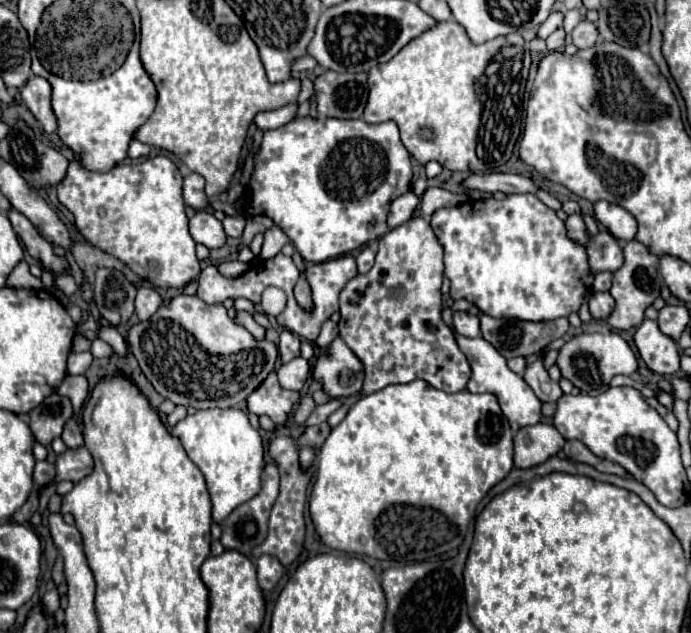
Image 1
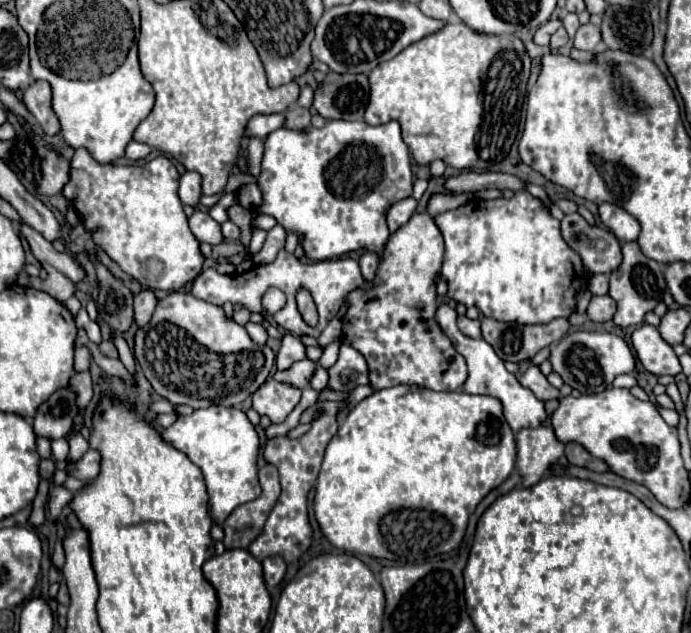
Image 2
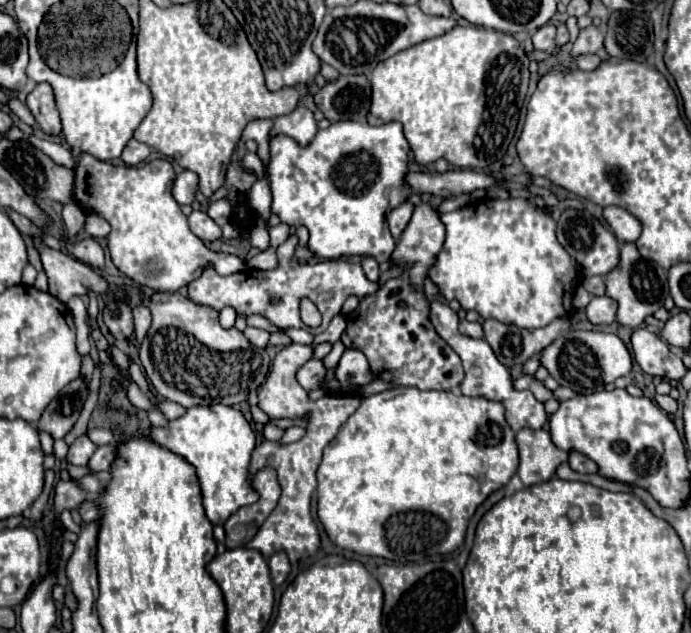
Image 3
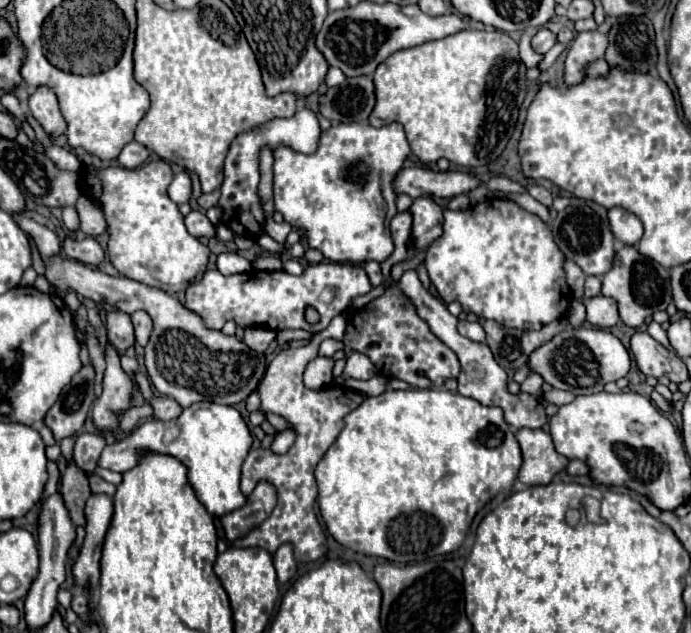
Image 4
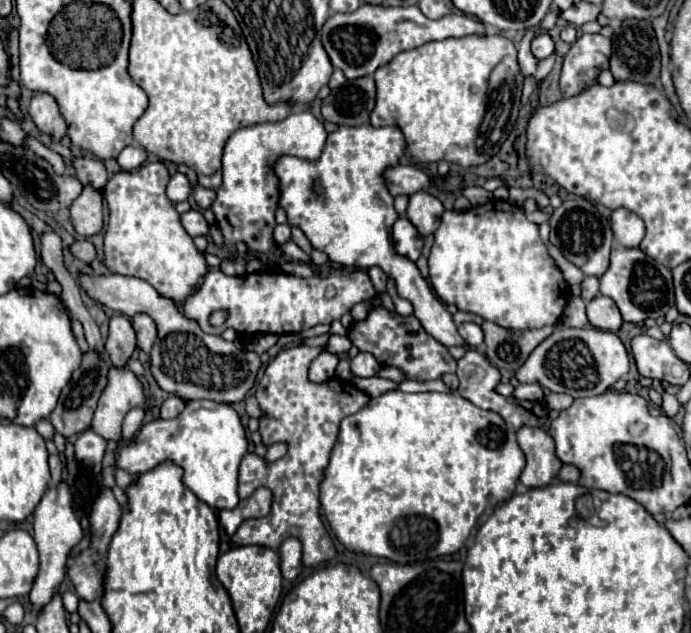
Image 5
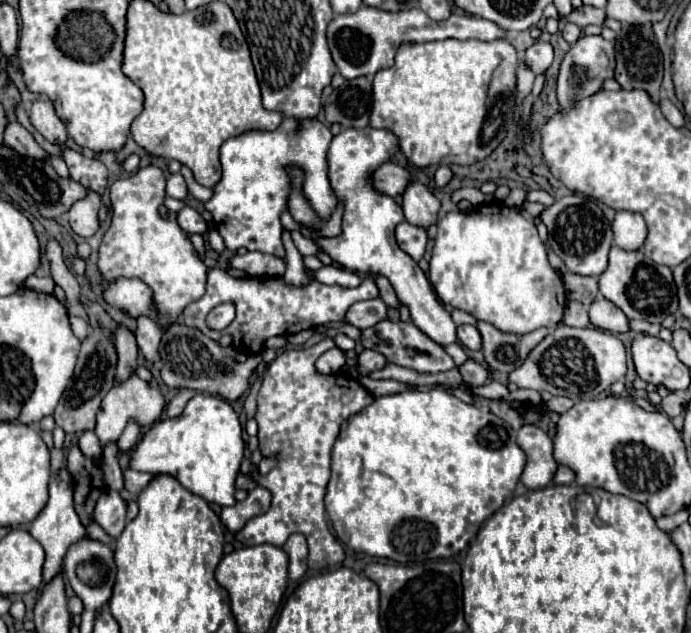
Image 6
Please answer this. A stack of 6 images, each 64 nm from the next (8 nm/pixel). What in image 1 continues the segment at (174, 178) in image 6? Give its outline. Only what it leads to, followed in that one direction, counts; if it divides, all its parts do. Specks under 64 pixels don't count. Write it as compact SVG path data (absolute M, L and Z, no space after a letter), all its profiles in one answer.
M188 174L184 178L184 186L182 186L182 196L184 202L188 206L192 206L194 210L202 210L208 206L208 198L204 194L204 178L200 174Z

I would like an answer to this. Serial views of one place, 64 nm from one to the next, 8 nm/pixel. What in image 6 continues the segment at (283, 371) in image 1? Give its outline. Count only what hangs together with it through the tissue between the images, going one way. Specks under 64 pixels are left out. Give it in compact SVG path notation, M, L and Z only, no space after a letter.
M334 346L320 356L320 360L316 362L316 368L320 368L320 372L324 372L324 374L332 374L332 372L340 372L344 364L346 364L344 352Z

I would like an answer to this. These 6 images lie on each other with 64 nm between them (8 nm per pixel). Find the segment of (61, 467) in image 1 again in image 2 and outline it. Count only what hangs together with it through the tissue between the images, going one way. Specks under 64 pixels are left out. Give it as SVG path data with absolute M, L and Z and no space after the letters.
M90 448L78 462L70 464L68 474L90 482L100 474L100 460L102 460L102 454L98 450L94 450L94 448Z

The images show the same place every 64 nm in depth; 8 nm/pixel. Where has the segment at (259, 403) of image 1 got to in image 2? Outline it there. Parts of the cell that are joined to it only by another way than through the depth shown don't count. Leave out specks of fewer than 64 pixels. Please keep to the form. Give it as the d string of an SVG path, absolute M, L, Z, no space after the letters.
M268 378L252 396L252 408L258 414L266 414L272 423L283 422L288 414L300 404L302 390L288 382Z

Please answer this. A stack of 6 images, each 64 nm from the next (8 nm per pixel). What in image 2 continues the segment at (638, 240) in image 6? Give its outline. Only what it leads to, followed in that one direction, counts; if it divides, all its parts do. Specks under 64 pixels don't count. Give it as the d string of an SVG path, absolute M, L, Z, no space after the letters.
M602 204L600 206L600 220L604 222L606 228L612 230L612 234L620 242L632 242L640 234L640 224L634 216L624 212L624 208L616 204Z

